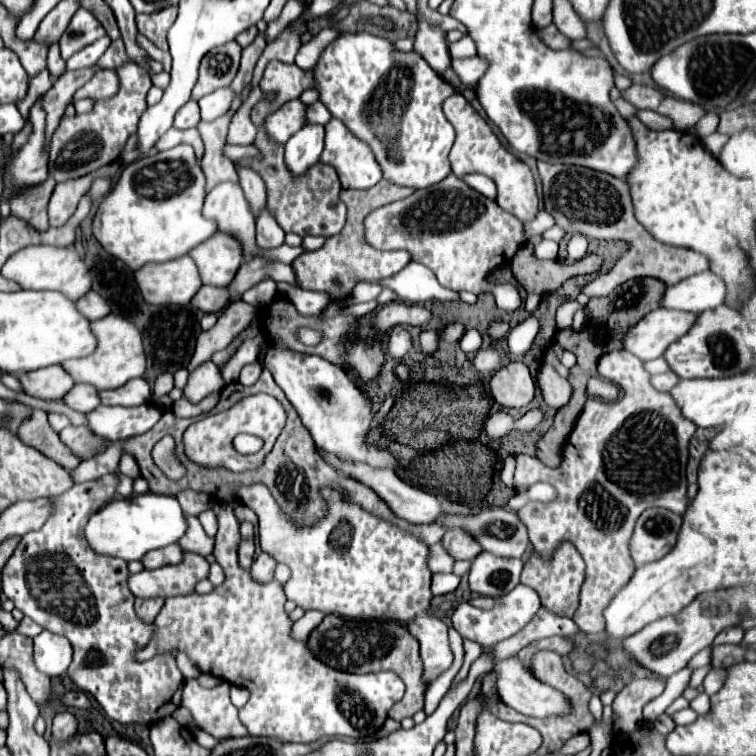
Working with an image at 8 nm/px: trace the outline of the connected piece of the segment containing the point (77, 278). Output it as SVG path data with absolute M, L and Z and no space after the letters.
M30 245L30 249L22 249L14 257L10 257L2 273L6 273L6 277L16 281L22 289L60 291L72 301L78 301L92 287L92 275L84 259L72 247L62 249L62 247L50 247L50 245Z

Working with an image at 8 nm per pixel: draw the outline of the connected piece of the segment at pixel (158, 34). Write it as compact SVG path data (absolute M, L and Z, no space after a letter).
M166 7L162 11L150 13L150 15L136 15L138 31L144 37L148 37L162 51L168 51L166 33L174 21L176 21L176 7Z

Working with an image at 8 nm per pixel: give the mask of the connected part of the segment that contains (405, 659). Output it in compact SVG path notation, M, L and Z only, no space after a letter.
M326 615L324 621L310 633L308 645L326 665L348 673L370 673L370 671L394 671L404 679L406 693L400 703L390 709L394 721L402 721L408 715L418 713L424 707L424 667L418 653L416 637L398 621L388 619L342 619L338 615Z

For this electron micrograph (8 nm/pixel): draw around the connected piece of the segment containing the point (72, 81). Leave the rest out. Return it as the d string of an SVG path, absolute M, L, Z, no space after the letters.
M96 67L80 69L80 71L66 71L44 95L42 95L42 107L46 111L46 145L44 151L50 151L50 139L54 131L58 129L58 123L66 111L66 105L72 103L72 95L76 89L80 89L92 75Z

